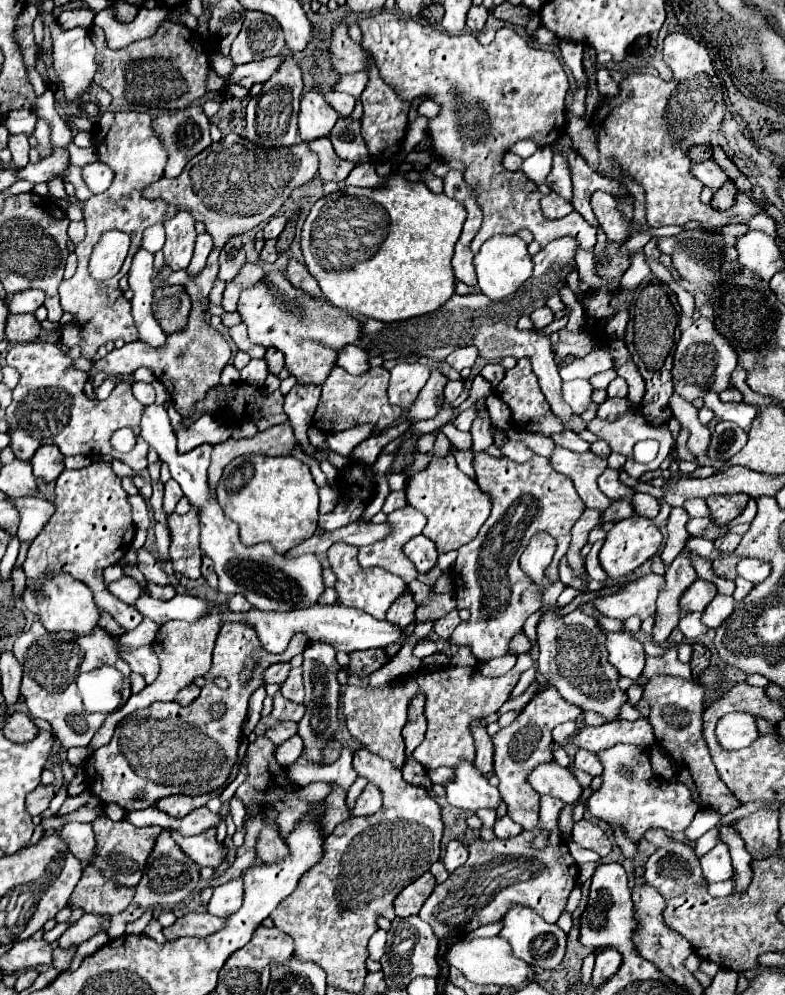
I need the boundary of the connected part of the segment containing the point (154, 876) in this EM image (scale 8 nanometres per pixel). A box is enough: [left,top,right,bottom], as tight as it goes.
[109,830,201,940]

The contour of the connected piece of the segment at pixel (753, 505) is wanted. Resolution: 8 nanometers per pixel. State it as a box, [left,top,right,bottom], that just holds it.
[725,498,757,530]

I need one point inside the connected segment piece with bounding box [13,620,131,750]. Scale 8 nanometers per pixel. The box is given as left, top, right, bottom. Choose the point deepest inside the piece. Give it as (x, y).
(51, 662)

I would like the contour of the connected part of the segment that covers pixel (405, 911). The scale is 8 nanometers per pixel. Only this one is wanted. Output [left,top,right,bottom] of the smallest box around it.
[393,872,435,918]

